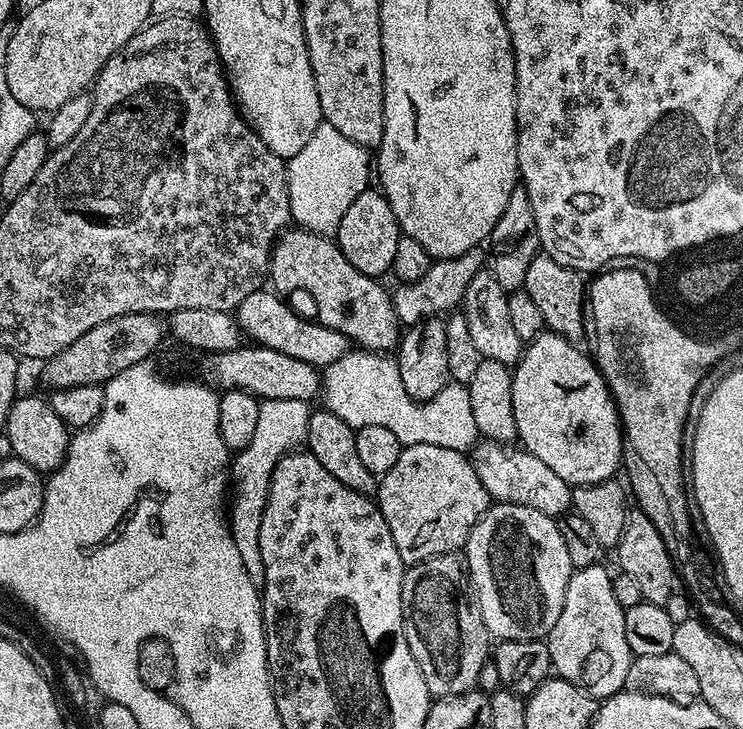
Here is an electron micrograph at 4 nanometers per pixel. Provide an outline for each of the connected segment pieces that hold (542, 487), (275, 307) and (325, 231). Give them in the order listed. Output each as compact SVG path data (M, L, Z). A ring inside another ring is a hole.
M481 439L479 443L471 449L470 459L474 470L478 474L478 478L482 478L482 486L486 486L489 497L493 501L501 504L517 504L518 506L530 506L530 510L538 510L542 514L553 518L559 518L571 509L572 506L572 488L562 478L558 478L558 474L554 474L554 470L550 470L550 466L545 466L538 458L534 458L534 454L517 450L511 452L511 447L501 446L499 443L491 440Z
M261 290L250 294L236 308L234 313L240 331L249 341L266 346L270 350L282 350L282 354L290 354L294 358L302 358L302 362L310 362L318 369L325 369L329 364L338 362L350 350L350 341L346 334L338 334L330 326L315 319L303 320L288 304L283 304L281 297L272 290Z
M323 122L314 130L314 138L287 161L286 167L292 220L306 232L327 237L335 233L342 222L342 214L350 210L354 198L368 189L368 175L371 177L374 172L369 149L358 146L358 142L350 142L350 138L334 130L334 126Z

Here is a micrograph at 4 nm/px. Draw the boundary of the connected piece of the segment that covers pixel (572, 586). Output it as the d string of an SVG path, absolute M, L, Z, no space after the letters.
M597 562L573 571L566 586L566 602L562 602L562 614L554 622L546 643L552 659L552 672L559 679L574 682L586 694L603 702L616 692L625 691L626 674L630 671L633 655L626 643L626 618L624 609L614 598L612 576Z

